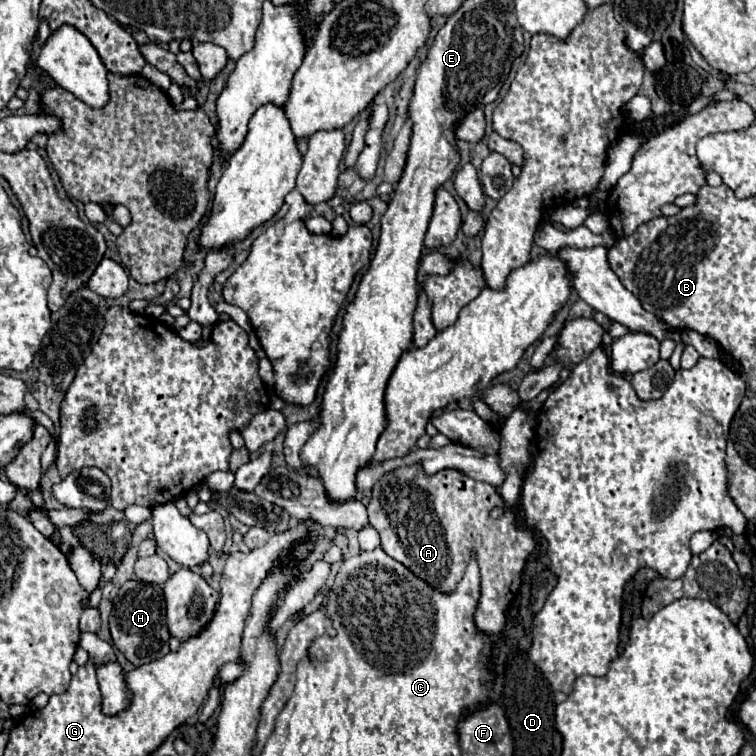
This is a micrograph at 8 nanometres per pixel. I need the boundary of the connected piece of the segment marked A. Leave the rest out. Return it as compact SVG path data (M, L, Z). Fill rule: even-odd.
M410 464L410 466L400 466L388 474L384 474L372 488L372 498L368 504L368 520L370 524L378 530L382 548L386 554L408 566L416 576L424 578L430 586L442 590L442 592L452 592L456 582L464 576L466 564L470 560L470 550L478 550L478 566L482 574L482 598L476 610L476 626L486 632L494 634L498 632L504 622L506 622L506 608L516 596L520 588L520 576L526 566L528 556L536 550L536 538L530 528L520 526L518 516L506 508L500 492L494 486L488 486L484 482L476 482L462 474L460 470L440 470L432 476L428 476L422 468L422 464ZM502 508L504 514L498 518L492 518L492 510Z

